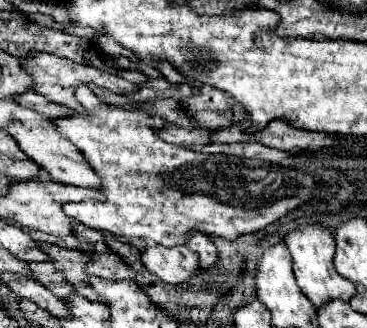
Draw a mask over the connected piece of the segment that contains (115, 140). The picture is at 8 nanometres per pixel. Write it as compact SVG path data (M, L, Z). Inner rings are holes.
M77 86L77 98L83 104L83 114L75 112L71 118L61 118L55 122L57 130L71 140L89 160L93 170L101 176L103 186L101 192L107 196L107 202L85 200L79 204L65 204L65 214L75 218L77 222L101 230L111 232L123 238L145 238L153 240L161 246L177 246L187 244L191 232L201 232L207 236L221 236L227 240L235 240L243 234L253 234L265 230L269 224L287 216L295 208L307 202L327 202L335 196L335 192L313 176L283 168L275 162L259 160L259 158L235 158L235 156L211 156L201 154L183 146L173 146L157 136L159 130L165 128L165 120L159 116L149 116L143 110L125 110L99 100L89 86Z

